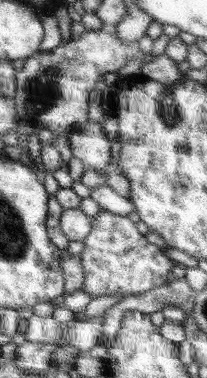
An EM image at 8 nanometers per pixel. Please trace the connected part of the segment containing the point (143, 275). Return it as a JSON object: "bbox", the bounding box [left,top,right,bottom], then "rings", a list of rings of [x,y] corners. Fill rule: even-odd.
{"bbox":[79,208,176,300],"rings":[[[101,208],[92,217],[91,232],[82,242],[85,246],[79,254],[85,271],[83,291],[92,299],[118,294],[121,300],[122,297],[147,292],[172,279],[170,270],[176,262],[163,254],[158,246],[148,242],[144,229],[127,215],[114,215]]]}

